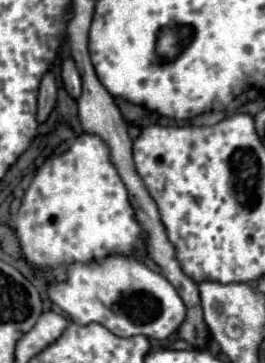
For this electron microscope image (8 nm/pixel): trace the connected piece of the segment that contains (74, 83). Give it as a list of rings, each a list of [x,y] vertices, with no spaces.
[[[66,58],[66,60],[62,62],[62,80],[64,80],[66,92],[68,92],[74,100],[78,100],[80,94],[82,94],[82,82],[80,82],[80,74],[78,74],[76,64],[74,64],[72,58]]]

